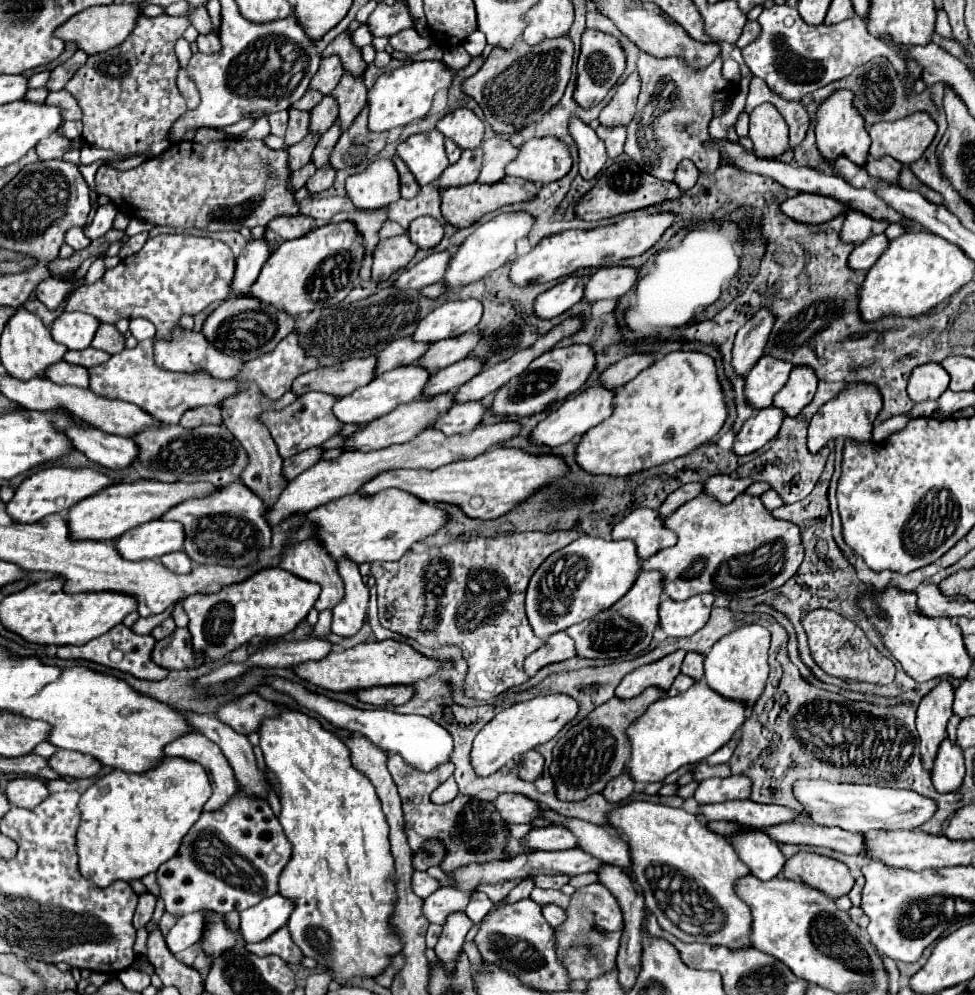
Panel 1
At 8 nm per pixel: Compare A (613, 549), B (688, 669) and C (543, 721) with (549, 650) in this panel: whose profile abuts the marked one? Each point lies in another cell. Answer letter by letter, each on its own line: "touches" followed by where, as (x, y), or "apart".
A: touches (555, 633)
B: apart
C: apart

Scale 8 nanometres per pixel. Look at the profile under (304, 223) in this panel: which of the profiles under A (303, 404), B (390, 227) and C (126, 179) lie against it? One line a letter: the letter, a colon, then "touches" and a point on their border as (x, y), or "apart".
A: apart
B: apart
C: touches (283, 216)

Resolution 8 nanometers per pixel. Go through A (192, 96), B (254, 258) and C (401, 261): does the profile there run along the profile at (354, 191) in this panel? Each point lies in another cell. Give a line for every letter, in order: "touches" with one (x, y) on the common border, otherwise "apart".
A: apart
B: apart
C: apart

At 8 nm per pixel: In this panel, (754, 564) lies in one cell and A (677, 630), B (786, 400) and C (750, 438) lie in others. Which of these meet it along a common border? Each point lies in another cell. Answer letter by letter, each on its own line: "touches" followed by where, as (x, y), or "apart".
A: touches (700, 593)
B: apart
C: apart

